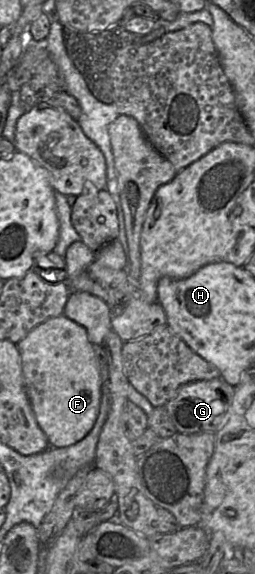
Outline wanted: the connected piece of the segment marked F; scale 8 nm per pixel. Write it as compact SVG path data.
M62 314L34 327L16 345L21 355L24 388L37 424L46 435L49 446L68 447L83 439L96 422L102 396L96 353L86 329Z

